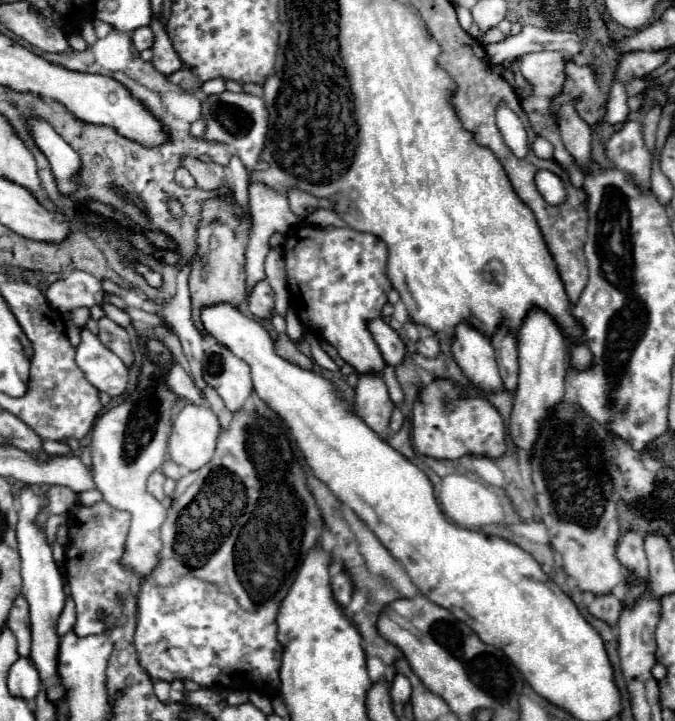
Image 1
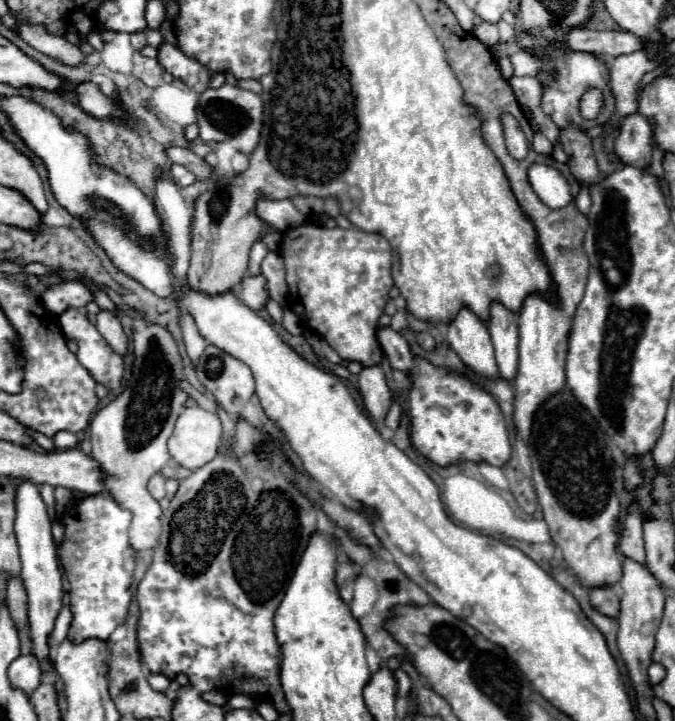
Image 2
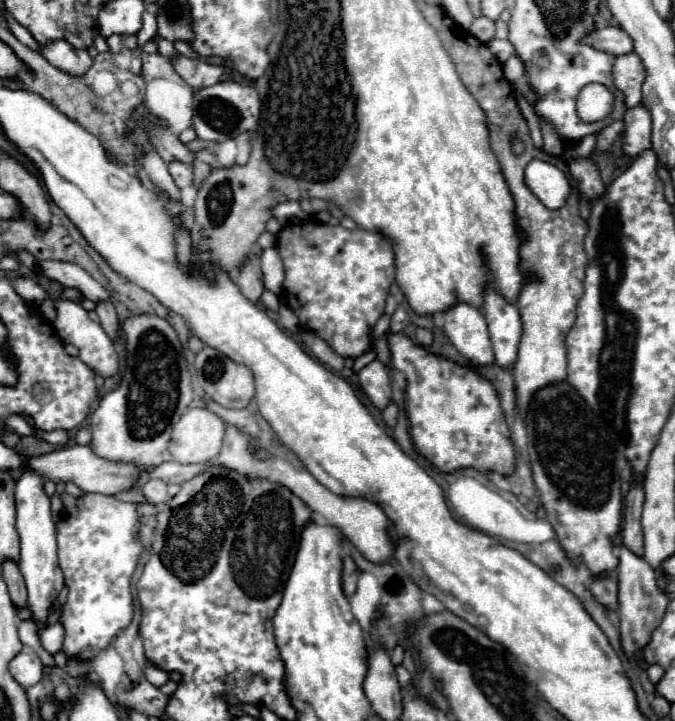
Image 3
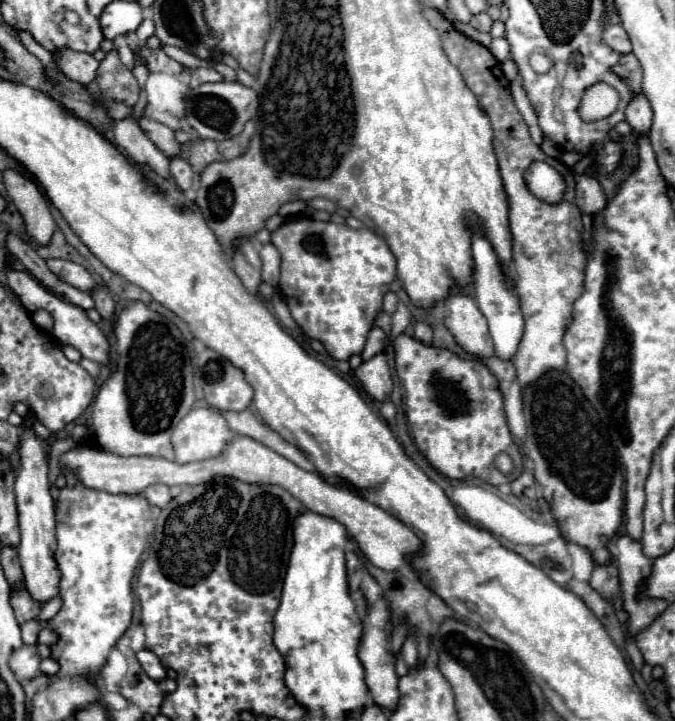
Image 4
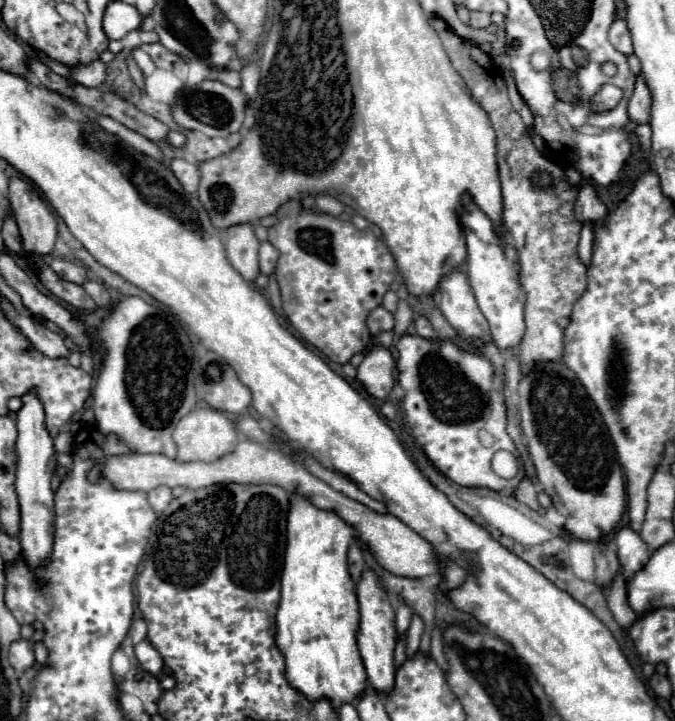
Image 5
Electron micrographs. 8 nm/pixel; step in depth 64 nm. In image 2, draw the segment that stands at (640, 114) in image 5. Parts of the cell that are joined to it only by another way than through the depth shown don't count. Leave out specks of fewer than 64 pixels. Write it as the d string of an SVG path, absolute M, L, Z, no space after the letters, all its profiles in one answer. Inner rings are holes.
M640 114L622 120L614 150L624 164L646 168L652 158L652 124Z

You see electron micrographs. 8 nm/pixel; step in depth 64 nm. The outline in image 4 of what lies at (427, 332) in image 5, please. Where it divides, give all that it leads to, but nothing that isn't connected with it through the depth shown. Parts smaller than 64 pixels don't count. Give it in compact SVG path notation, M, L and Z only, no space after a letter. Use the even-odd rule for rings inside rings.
M416 322L414 324L414 336L418 340L422 340L424 344L430 344L432 342L432 328L426 322Z

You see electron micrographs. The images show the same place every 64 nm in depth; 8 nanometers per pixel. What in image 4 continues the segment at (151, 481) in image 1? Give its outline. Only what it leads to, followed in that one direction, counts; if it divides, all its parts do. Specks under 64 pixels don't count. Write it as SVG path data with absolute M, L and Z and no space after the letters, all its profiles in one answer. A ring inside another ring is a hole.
M154 484L154 486L148 486L144 490L144 496L146 500L152 504L152 506L158 506L158 508L166 508L168 502L172 500L170 496L170 488L166 484Z

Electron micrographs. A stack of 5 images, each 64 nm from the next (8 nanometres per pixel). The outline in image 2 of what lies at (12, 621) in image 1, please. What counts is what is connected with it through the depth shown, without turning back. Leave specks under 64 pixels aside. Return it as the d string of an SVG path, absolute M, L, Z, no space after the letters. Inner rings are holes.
M18 576L8 578L8 588L6 588L6 602L10 608L10 614L16 622L20 642L22 642L22 654L30 652L30 636L28 636L28 606L26 606L26 590L22 586L22 580Z

